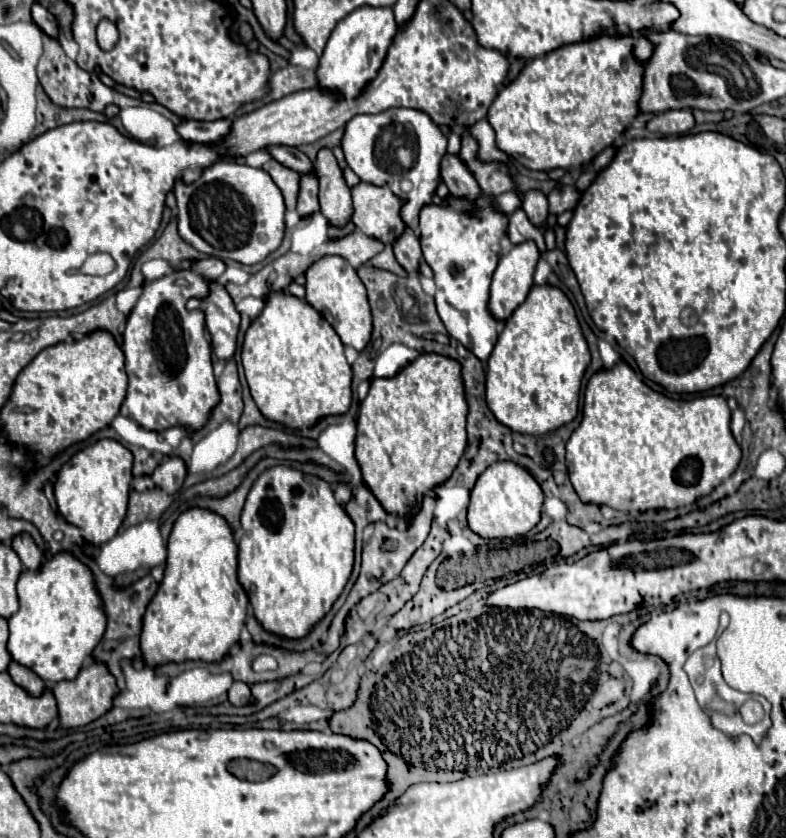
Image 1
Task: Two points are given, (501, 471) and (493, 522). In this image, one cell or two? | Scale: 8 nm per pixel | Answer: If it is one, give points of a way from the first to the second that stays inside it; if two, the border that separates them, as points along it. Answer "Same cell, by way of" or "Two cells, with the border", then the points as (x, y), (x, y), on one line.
Same cell, by way of (492, 475)

